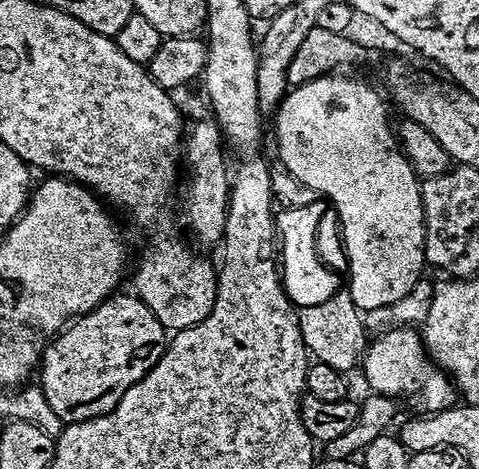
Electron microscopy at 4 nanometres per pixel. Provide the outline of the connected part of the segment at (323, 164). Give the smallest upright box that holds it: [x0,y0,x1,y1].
[272,73,427,312]

